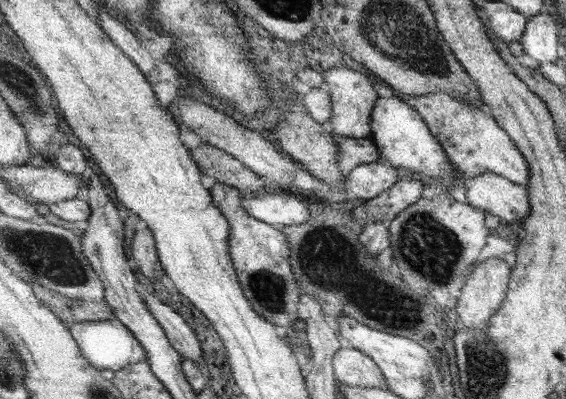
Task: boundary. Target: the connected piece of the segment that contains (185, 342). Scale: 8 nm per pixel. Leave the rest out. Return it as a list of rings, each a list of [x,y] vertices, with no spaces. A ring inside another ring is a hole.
[[[141,289],[141,295],[152,315],[156,317],[158,323],[164,328],[172,346],[180,352],[186,359],[195,360],[203,370],[207,372],[207,367],[203,364],[203,350],[201,340],[198,338],[188,322],[176,310],[166,304],[159,296]]]

